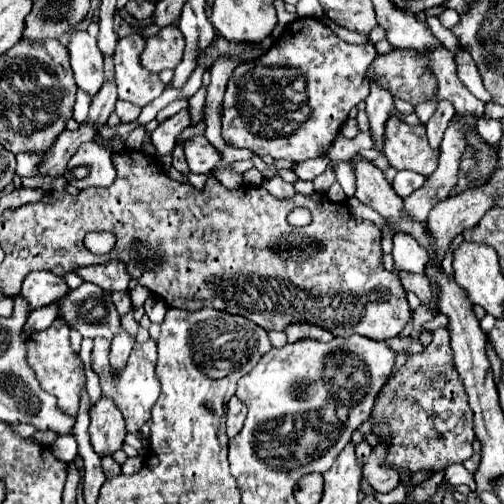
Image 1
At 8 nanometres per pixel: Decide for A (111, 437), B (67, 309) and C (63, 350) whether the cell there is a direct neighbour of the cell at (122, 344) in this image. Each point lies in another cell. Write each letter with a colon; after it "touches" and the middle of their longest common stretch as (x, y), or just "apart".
A: apart
B: touches (115, 334)
C: apart

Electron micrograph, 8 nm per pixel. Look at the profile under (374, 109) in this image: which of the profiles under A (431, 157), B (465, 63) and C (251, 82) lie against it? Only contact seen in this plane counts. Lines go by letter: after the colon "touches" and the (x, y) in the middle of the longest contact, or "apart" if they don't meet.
A: touches (384, 135)
B: apart
C: touches (368, 92)

